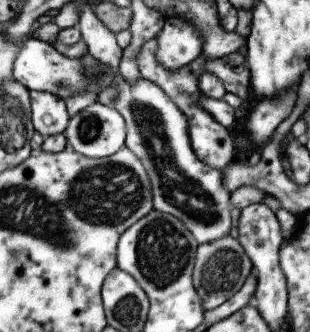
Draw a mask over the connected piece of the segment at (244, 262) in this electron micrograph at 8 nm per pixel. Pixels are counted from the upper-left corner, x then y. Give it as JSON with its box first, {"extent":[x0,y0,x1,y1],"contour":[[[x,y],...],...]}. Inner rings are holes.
{"extent":[192,235,251,310],"contour":[[[223,235],[221,239],[209,243],[198,244],[192,271],[192,284],[200,299],[201,309],[212,310],[225,303],[231,295],[235,295],[241,289],[251,269],[251,261],[243,251],[243,247],[239,245],[237,239],[229,235]]]}

